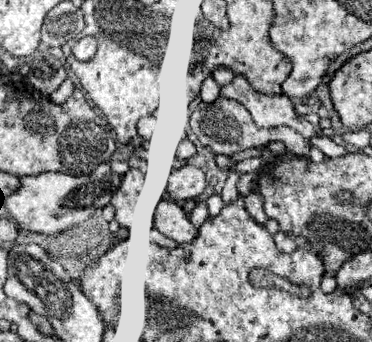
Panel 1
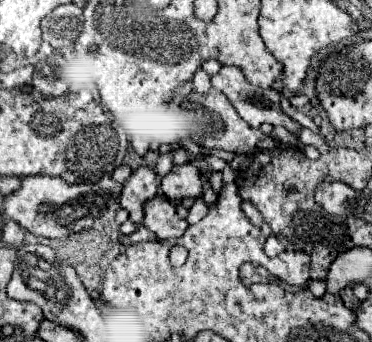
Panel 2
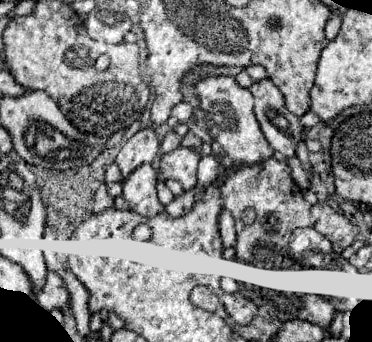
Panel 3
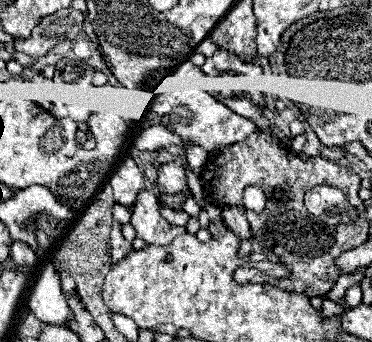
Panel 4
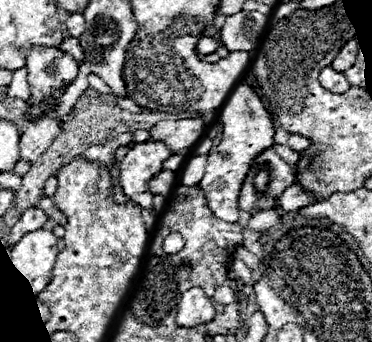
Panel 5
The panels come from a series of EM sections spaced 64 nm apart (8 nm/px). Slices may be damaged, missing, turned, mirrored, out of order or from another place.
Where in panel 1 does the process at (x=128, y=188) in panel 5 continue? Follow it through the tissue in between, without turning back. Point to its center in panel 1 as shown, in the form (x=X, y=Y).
(x=170, y=218)

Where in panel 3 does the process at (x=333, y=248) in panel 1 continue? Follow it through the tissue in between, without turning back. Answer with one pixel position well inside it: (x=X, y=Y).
(x=280, y=205)

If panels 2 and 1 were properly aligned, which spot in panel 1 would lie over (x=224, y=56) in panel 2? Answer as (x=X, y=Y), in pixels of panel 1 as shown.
(x=232, y=58)

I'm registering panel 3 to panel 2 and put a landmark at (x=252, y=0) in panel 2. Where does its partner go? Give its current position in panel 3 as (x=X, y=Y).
(x=319, y=38)

